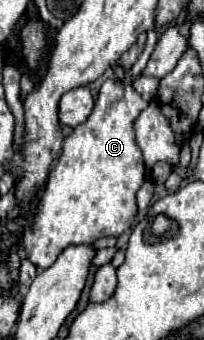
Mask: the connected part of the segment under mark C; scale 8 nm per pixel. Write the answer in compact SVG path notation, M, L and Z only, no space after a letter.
M105 81L93 113L65 139L59 159L49 171L37 215L31 221L31 235L23 237L27 259L39 267L51 267L69 245L89 245L99 237L119 237L137 215L135 193L145 181L145 163L133 135L133 119L147 107L147 101L123 81Z

